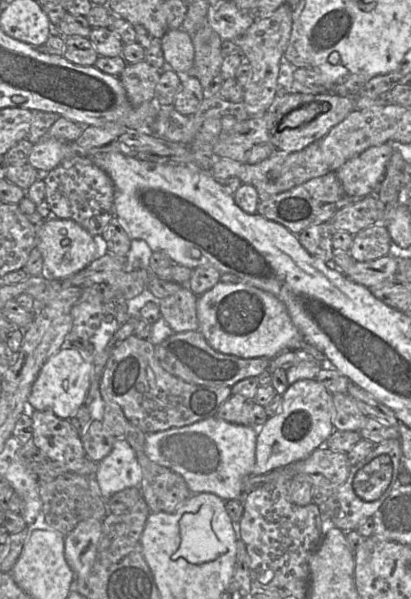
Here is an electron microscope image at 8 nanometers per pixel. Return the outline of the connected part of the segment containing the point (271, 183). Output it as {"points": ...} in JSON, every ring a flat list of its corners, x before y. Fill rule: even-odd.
{"points":[[320,140,297,152,276,151,267,159,256,164,245,164,230,158,217,157,217,161,210,170,212,176,218,181,237,177,242,184,253,185,257,190,260,201,302,185,312,178,324,175,327,172,328,168,322,158]]}

